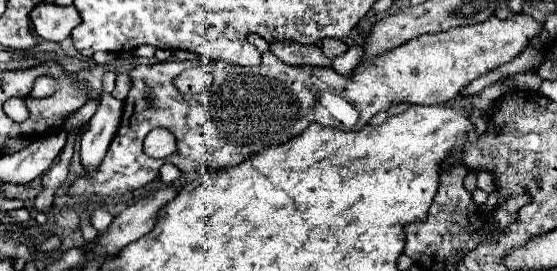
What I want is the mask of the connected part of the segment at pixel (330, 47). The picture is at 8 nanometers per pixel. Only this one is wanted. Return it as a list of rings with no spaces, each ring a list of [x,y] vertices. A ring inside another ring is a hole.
[[[324,38],[324,40],[322,40],[322,52],[324,52],[328,58],[342,56],[346,50],[348,50],[346,42],[342,42],[342,40],[338,40],[338,38]]]

